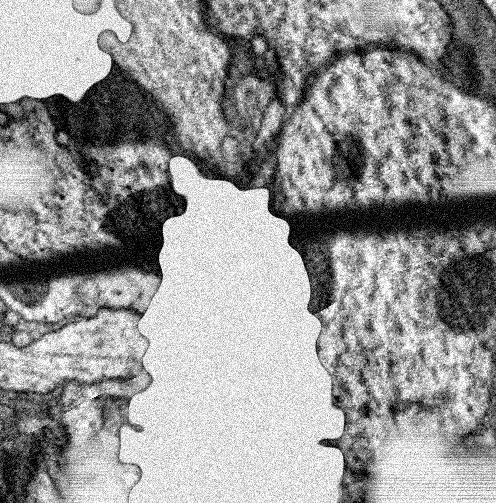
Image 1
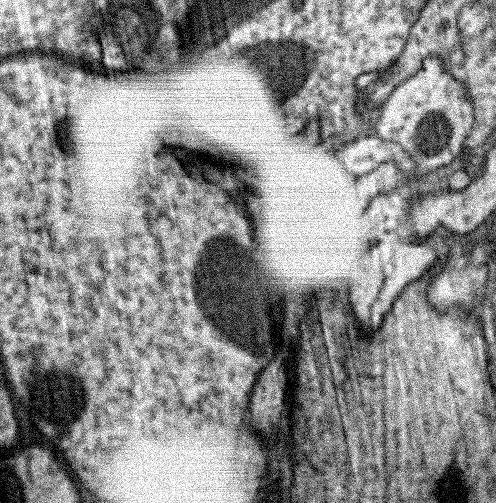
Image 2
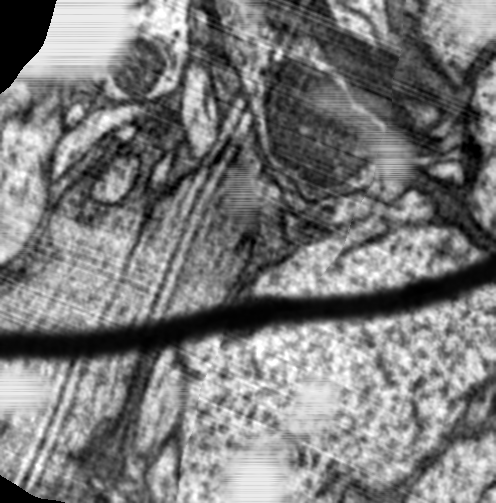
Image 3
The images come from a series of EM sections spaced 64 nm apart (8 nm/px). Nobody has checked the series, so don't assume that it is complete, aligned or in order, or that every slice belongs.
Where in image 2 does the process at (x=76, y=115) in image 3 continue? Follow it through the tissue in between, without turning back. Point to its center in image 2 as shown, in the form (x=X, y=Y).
(x=460, y=180)

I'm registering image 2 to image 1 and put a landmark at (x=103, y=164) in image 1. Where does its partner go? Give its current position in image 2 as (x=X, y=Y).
(x=282, y=8)

